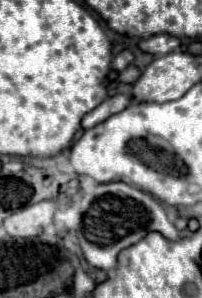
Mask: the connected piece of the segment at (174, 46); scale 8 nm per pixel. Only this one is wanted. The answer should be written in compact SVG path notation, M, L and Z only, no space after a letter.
M154 34L150 38L142 38L138 42L138 46L140 46L142 52L154 54L154 56L162 56L162 54L178 50L180 48L180 40L176 36L170 36L170 34Z

